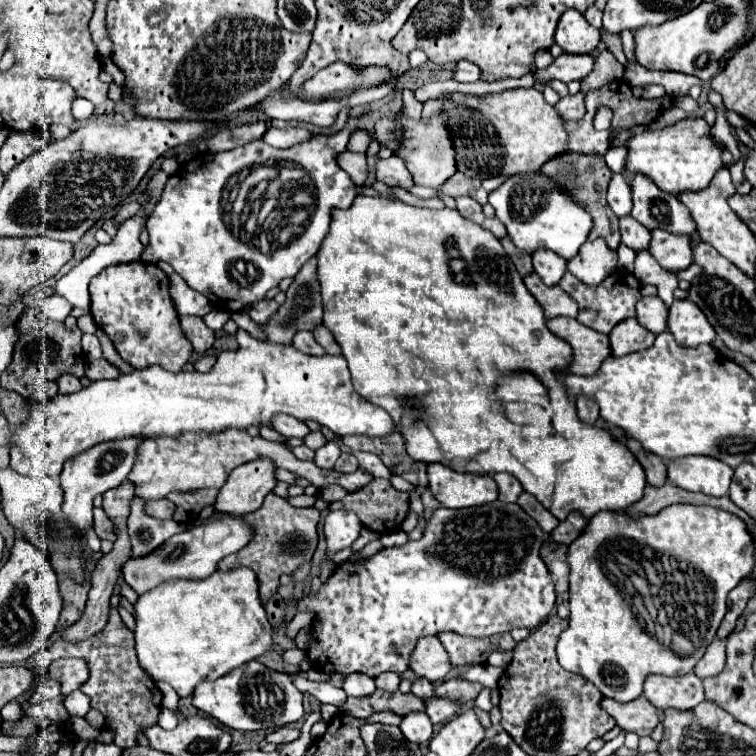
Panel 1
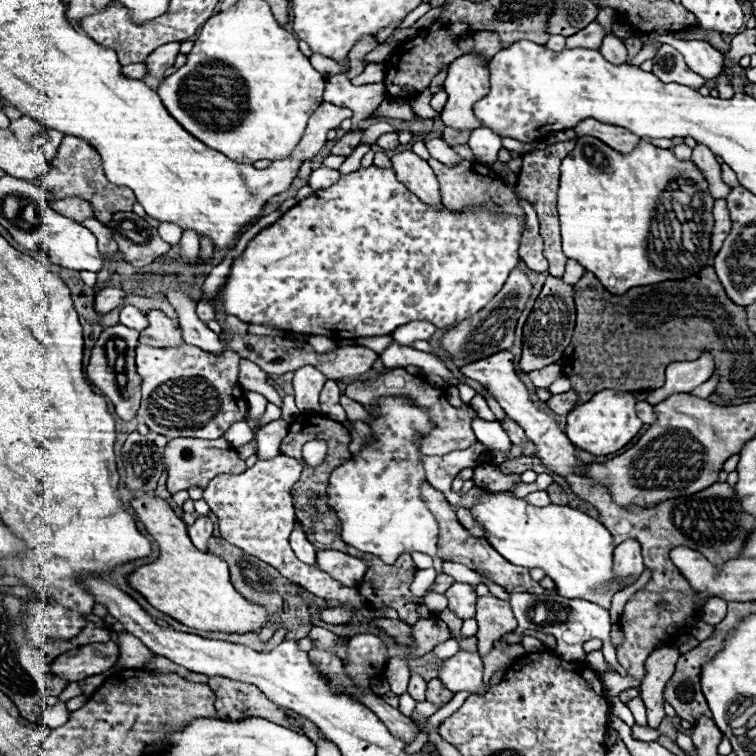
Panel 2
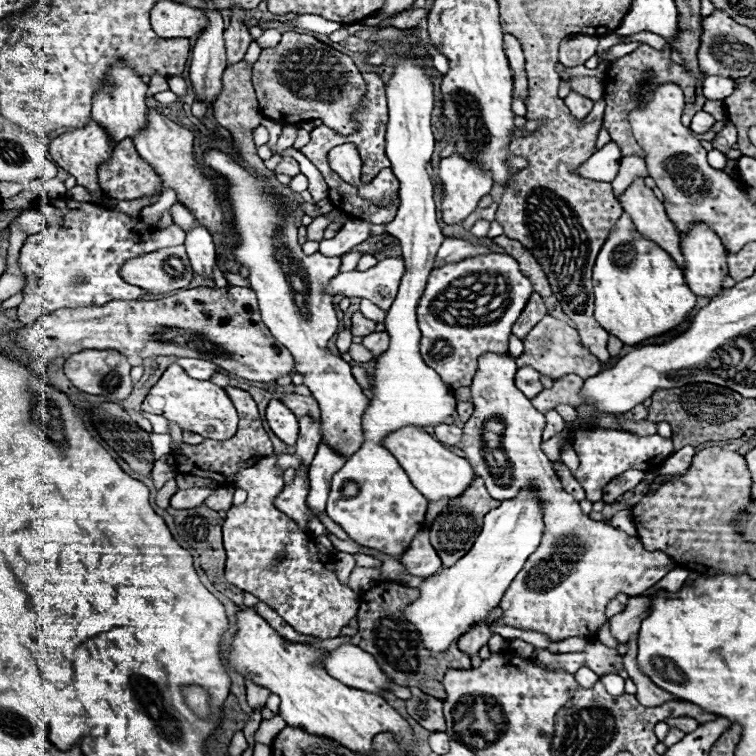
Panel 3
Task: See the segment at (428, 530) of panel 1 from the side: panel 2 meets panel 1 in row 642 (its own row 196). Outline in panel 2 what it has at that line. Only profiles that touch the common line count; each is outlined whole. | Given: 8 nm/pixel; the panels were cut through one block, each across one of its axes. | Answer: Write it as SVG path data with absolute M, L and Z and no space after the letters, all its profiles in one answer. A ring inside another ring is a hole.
M376 166L360 168L356 172L350 172L342 176L334 186L326 190L314 192L310 198L300 200L294 208L290 208L278 222L264 228L260 234L256 234L240 258L234 260L228 282L214 304L214 308L222 308L228 316L238 316L242 322L248 324L264 324L280 330L292 330L292 332L304 332L304 334L320 334L328 336L332 340L344 340L344 338L362 338L362 336L388 336L398 326L404 326L414 320L428 320L438 328L452 326L460 320L466 320L468 316L476 314L484 304L488 304L504 286L508 274L512 268L518 266L518 246L522 236L522 222L512 216L494 216L492 212L484 208L466 210L462 214L452 214L448 210L436 212L430 206L422 204L402 182L396 180L396 174L392 170L382 170Z

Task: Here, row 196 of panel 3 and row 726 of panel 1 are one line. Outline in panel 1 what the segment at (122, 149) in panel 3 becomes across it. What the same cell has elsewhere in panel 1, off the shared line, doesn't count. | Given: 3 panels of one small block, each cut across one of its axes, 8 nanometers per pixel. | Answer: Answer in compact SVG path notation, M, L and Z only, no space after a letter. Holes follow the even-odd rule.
M112 608L110 620L100 636L84 640L84 644L64 644L62 640L56 640L52 646L38 652L32 660L40 666L52 662L52 658L64 656L78 656L86 660L90 666L90 678L80 686L80 690L90 698L90 706L104 714L106 724L114 734L114 744L120 748L136 746L136 734L140 734L144 726L156 724L162 708L162 692L158 690L154 680L140 668L134 644L134 634L126 628L118 610Z

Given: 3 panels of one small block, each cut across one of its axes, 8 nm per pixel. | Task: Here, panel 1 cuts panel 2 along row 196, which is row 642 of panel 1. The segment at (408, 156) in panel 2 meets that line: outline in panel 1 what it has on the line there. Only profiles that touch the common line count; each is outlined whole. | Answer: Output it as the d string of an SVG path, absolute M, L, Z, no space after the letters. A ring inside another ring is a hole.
M426 636L424 640L420 640L420 644L416 644L410 668L416 672L416 676L426 678L432 684L440 684L444 682L452 664L442 642L436 636Z

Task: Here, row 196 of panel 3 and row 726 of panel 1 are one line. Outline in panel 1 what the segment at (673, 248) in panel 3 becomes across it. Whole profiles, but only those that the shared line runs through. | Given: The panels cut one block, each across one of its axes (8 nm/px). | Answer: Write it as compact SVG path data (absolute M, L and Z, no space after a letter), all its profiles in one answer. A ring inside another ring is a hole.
M640 696L632 702L626 702L626 704L616 702L612 698L604 698L602 708L608 714L612 714L616 724L624 732L634 732L638 736L650 736L652 730L656 728L656 724L660 722L658 710L644 696Z

